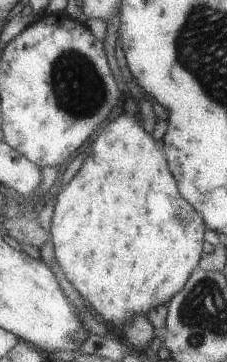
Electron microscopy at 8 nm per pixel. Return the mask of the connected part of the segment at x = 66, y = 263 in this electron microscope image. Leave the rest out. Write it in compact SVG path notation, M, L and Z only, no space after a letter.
M129 113L119 116L103 130L103 133L91 145L93 146L93 149L90 150L91 154L87 156L78 174L63 188L57 198L52 224L52 241L55 246L57 262L68 280L76 287L83 298L91 304L94 312L100 313L106 323L115 324L117 331L119 331L122 329L123 324L135 320L137 316L149 314L155 308L159 308L161 304L167 304L169 300L174 299L187 286L191 276L193 276L206 254L203 246L205 246L209 229L205 217L197 210L196 206L193 206L181 194L180 184L177 182L175 174L173 174L173 169L162 142L155 140L153 134L149 134L144 126L139 124L139 120L135 116Z

